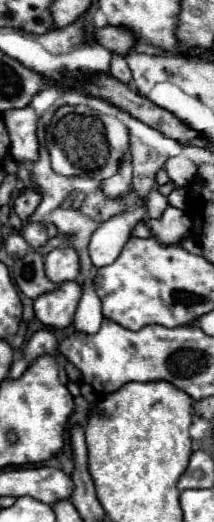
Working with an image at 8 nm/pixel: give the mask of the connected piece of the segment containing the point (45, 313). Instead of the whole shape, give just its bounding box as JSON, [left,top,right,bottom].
[35,280,81,328]

